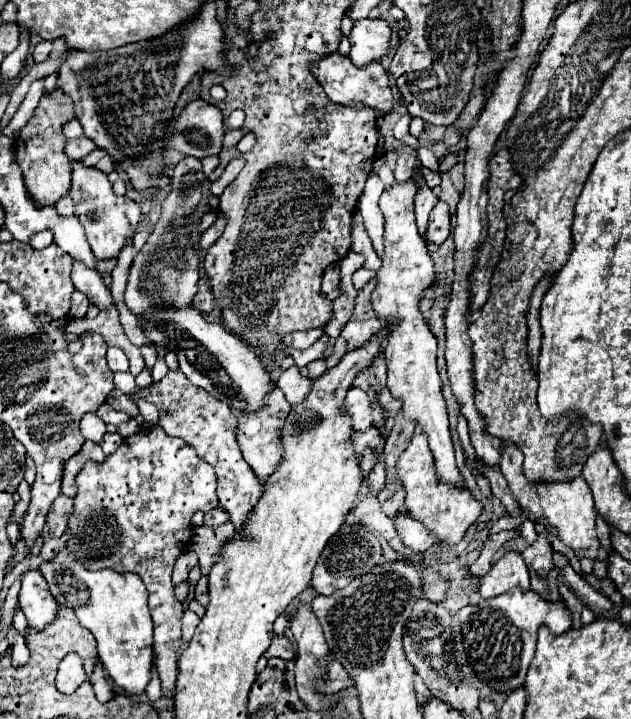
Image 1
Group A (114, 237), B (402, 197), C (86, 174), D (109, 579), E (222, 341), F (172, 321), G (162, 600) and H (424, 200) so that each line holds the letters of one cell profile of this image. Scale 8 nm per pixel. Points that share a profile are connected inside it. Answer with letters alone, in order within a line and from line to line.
A C
B
D
E F
G
H

